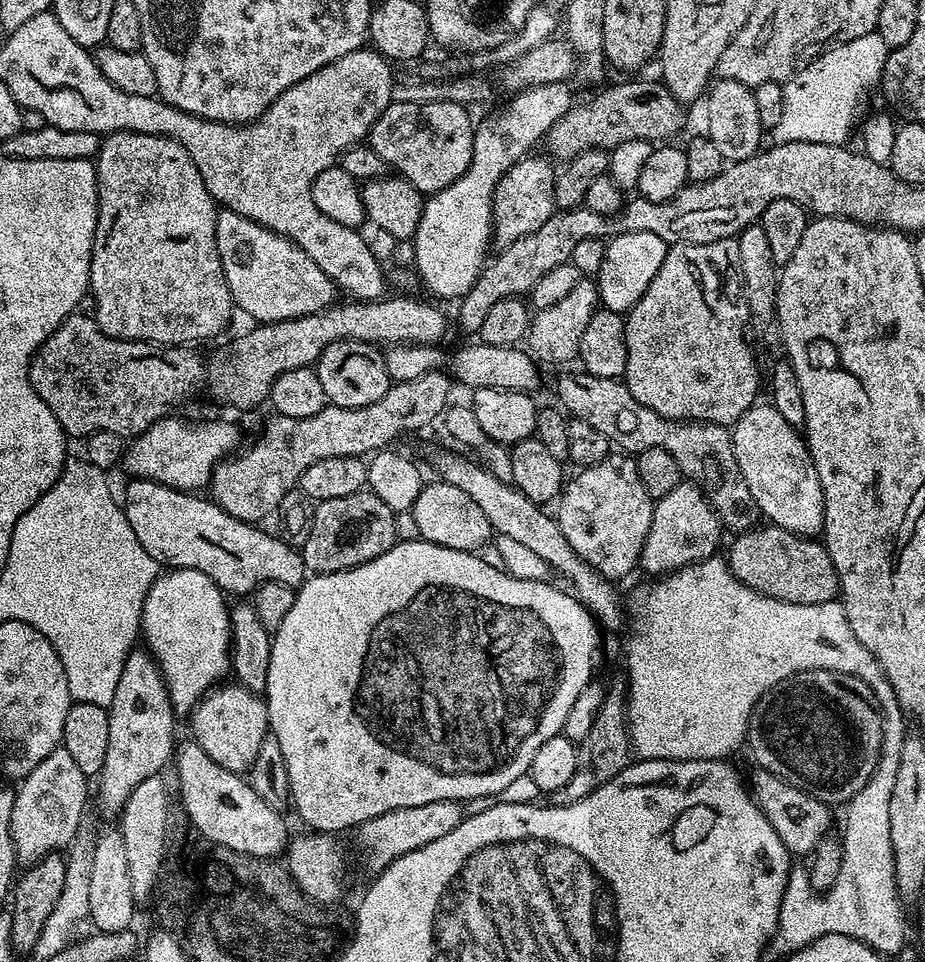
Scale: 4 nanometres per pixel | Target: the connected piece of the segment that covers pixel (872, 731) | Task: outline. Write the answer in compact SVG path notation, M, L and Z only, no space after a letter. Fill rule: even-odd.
M810 670L809 672L795 673L793 676L786 678L780 684L773 686L754 706L752 717L749 719L746 744L752 747L752 756L757 760L759 767L766 771L774 773L778 778L782 778L786 782L790 782L794 786L801 788L803 792L808 792L814 798L818 798L823 804L829 806L847 805L854 794L858 794L858 790L862 790L862 786L866 786L866 782L874 774L874 770L878 766L878 758L880 757L880 747L882 746L882 722L884 717L876 703L872 699L872 692L866 686L864 680L859 680L857 676L850 674L842 674L834 670Z

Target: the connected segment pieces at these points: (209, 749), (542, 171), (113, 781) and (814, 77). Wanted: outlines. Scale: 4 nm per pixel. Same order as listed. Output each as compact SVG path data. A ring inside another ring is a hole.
M228 683L213 688L196 705L190 716L191 739L202 746L202 750L206 750L206 754L210 754L210 758L222 766L222 770L244 774L258 758L258 750L262 750L262 738L270 734L268 706L257 693L246 690L241 684Z
M529 154L510 166L497 183L493 192L492 240L500 248L510 246L510 242L518 242L518 238L526 234L534 234L534 230L538 230L538 226L557 211L554 202L557 169L552 168L553 161L548 160Z
M133 650L128 653L108 717L110 742L106 746L106 762L98 777L100 808L118 814L124 809L126 798L134 794L134 786L146 782L146 778L161 775L167 764L169 767L178 744L175 736L178 716L172 710L164 676L151 652Z
M876 32L862 34L862 38L854 38L845 44L835 45L801 68L790 79L783 81L782 119L778 126L770 129L771 139L777 144L786 142L826 142L827 144L844 144L852 132L852 123L856 120L856 111L860 103L868 96L871 88L875 89L880 83L880 75L884 73L886 58L890 49L886 42Z

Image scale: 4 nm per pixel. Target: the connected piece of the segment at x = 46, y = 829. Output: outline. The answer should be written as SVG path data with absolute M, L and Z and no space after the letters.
M62 746L46 754L46 758L42 758L42 762L19 781L12 811L12 841L16 844L16 858L21 865L36 864L43 856L67 849L72 843L85 819L88 784L89 777L78 770L74 758L70 758L70 750Z

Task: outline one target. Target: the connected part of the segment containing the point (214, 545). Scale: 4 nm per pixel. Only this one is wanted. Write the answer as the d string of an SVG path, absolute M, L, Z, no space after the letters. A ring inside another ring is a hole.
M135 478L129 479L127 481L129 484L124 488L124 496L122 495L122 507L124 513L126 514L126 522L130 522L130 530L134 530L134 534L138 538L138 542L142 542L142 550L146 550L146 554L150 554L150 558L154 558L154 562L158 562L165 569L171 570L174 568L193 568L194 570L202 570L202 574L206 574L211 580L213 580L216 585L220 587L220 591L225 594L231 594L240 596L236 598L244 598L247 594L255 593L256 589L260 585L266 582L282 582L286 586L291 588L299 588L301 584L304 583L306 579L306 569L304 566L304 557L301 555L297 549L291 548L290 545L286 543L285 540L281 540L279 535L273 534L272 536L268 532L263 532L263 527L257 526L256 524L247 524L245 520L239 520L234 518L230 514L226 514L226 510L222 510L216 504L216 501L211 498L205 498L203 500L203 495L193 494L190 492L184 492L181 488L171 488L165 484L159 484L153 480L138 480Z

